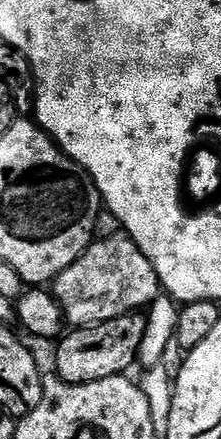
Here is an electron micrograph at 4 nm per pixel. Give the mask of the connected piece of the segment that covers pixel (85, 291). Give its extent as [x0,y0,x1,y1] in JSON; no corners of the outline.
[51,235,162,327]

